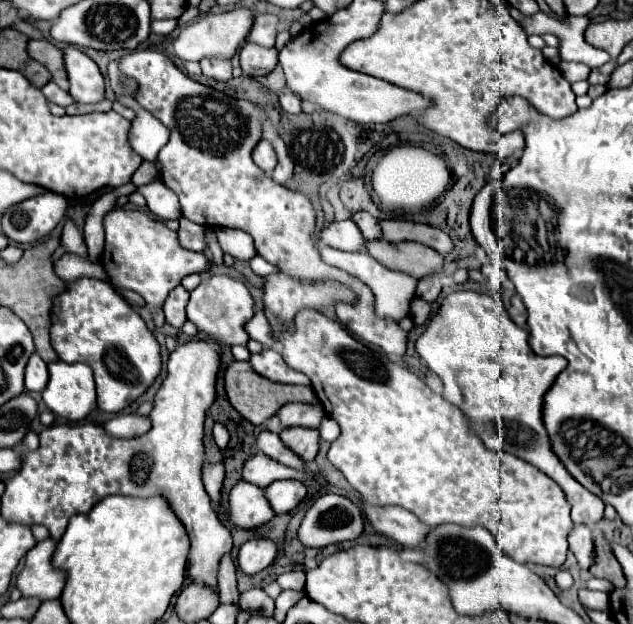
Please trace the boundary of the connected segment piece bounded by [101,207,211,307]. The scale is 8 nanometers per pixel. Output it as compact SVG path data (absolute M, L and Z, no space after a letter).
M117 207L105 215L103 227L105 251L101 255L101 263L109 275L109 281L123 289L139 293L149 307L161 307L169 291L177 287L183 277L191 273L209 273L211 263L203 253L183 249L177 241L175 231L169 231L165 223L161 223L159 219L151 219L151 215L143 211Z

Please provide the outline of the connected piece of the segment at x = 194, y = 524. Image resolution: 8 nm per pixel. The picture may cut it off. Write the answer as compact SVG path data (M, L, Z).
M213 339L207 341L189 341L179 345L167 363L169 375L161 383L161 389L155 395L155 407L149 413L151 417L151 431L133 437L111 437L103 429L101 423L89 421L83 425L51 425L39 433L39 449L25 451L21 471L9 479L5 485L5 493L1 495L1 515L7 523L21 523L21 525L43 525L49 529L53 541L59 541L69 525L69 519L77 513L89 513L93 505L97 505L107 495L129 495L129 497L155 497L161 495L177 519L183 523L189 535L189 565L187 577L193 583L203 583L205 587L217 591L217 571L221 559L231 551L231 533L229 529L217 519L217 513L211 507L211 499L203 489L201 481L201 463L205 461L203 451L203 421L205 411L215 401L215 377L219 369L219 345Z

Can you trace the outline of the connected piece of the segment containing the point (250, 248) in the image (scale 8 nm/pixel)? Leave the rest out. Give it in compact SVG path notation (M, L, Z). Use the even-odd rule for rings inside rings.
M217 229L215 235L217 235L217 241L219 241L221 249L225 253L229 253L231 257L235 257L235 259L251 261L257 255L257 249L253 245L251 235L247 235L243 231L237 231L237 229Z

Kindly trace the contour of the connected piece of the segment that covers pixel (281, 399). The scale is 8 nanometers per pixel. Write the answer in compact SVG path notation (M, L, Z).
M233 361L225 369L225 393L227 393L227 399L233 405L233 409L237 409L239 415L253 425L261 425L287 403L317 405L317 395L313 393L311 387L289 387L289 385L281 385L281 383L269 383L267 379L261 379L261 375L257 375L249 367L249 363L241 363L241 361Z

